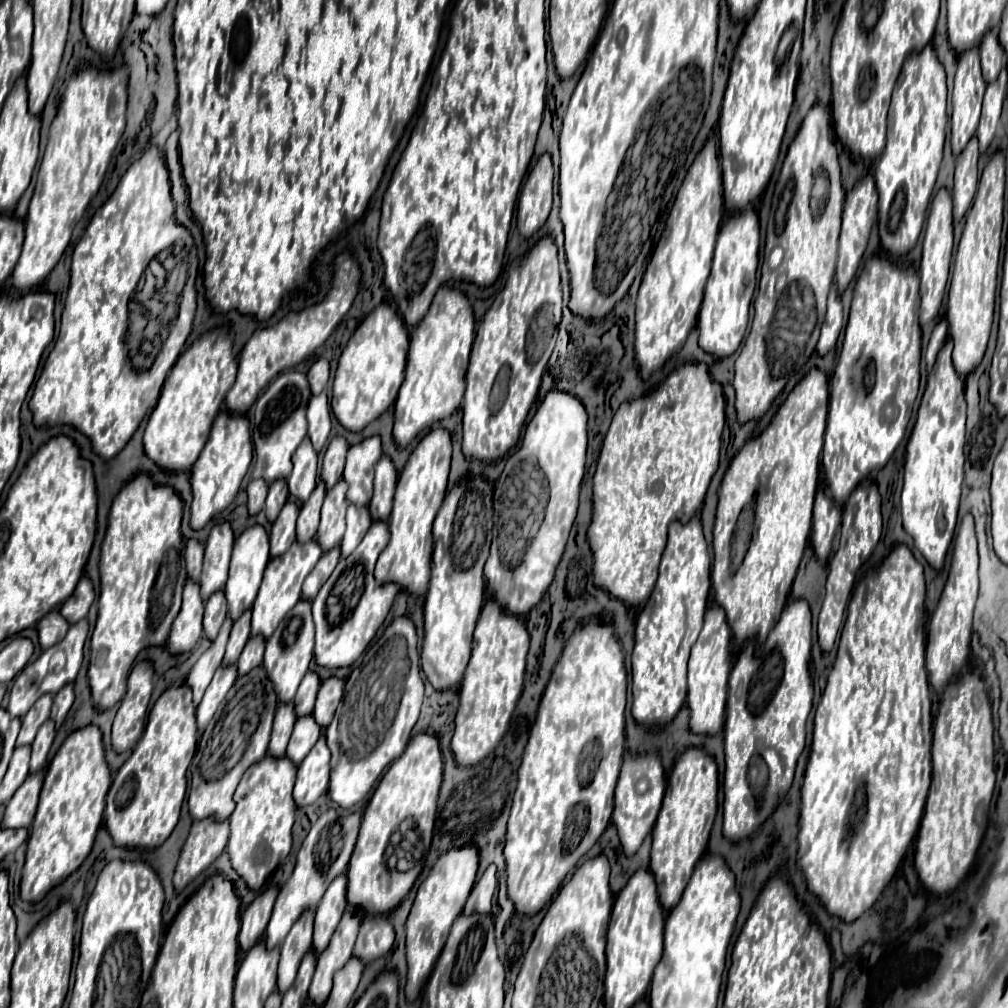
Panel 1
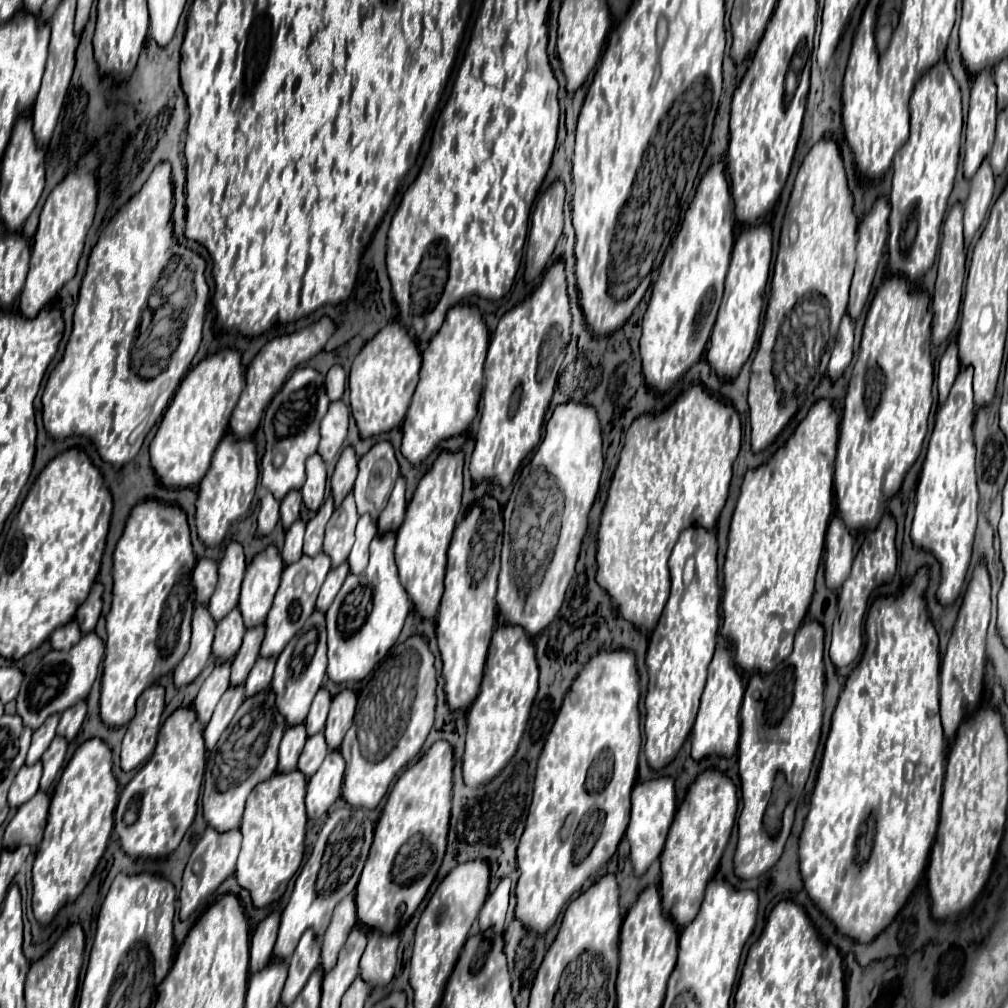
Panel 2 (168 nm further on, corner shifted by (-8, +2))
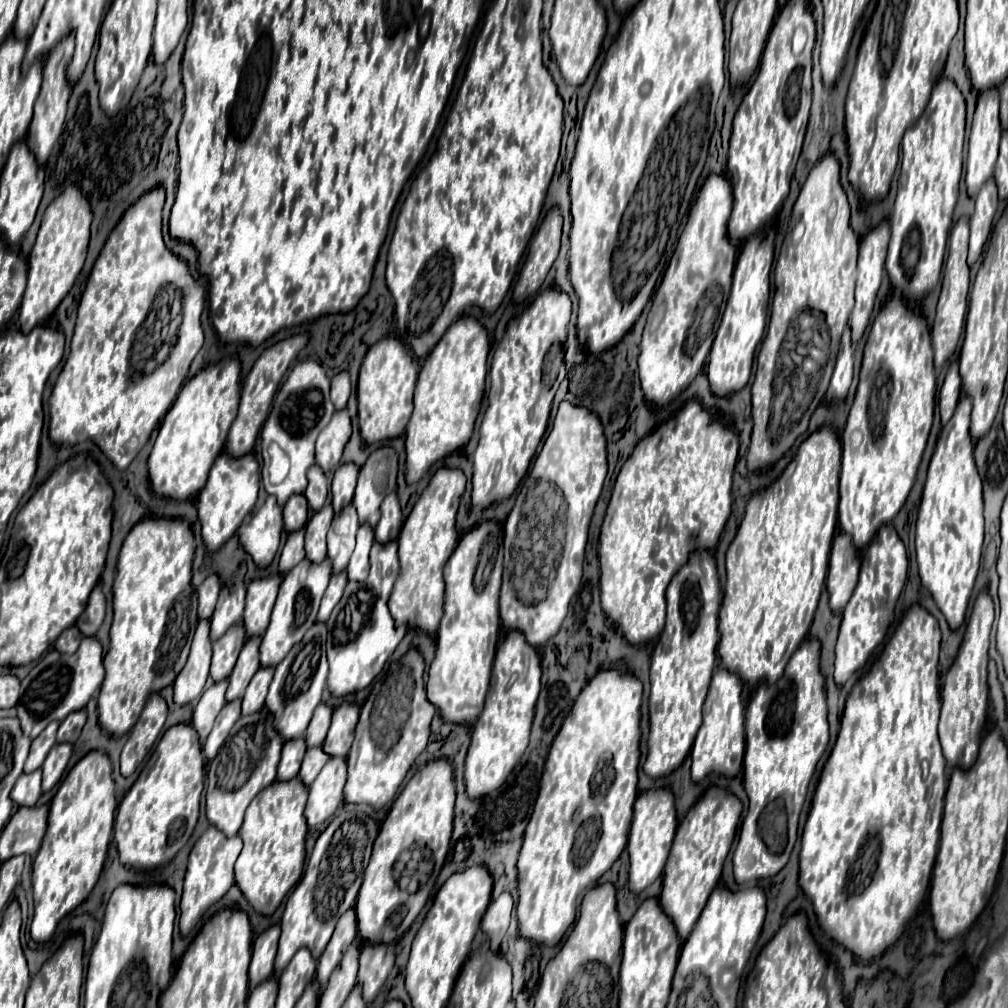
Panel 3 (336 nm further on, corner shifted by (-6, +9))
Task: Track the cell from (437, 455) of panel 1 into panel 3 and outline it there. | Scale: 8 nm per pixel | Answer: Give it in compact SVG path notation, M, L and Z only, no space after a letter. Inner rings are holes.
M439 468L431 476L427 488L421 492L411 514L407 516L401 534L397 538L401 572L395 582L393 594L389 598L389 612L395 624L409 624L429 634L437 632L439 620L443 616L443 590L445 590L443 566L459 540L455 516L463 492L465 492L463 472L455 468Z

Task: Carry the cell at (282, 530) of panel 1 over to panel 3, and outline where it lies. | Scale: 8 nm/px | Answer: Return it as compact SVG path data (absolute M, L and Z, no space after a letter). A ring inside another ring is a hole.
M295 530L287 536L287 542L285 542L285 548L281 552L281 558L279 558L279 572L285 574L289 572L289 568L293 568L295 564L299 564L303 558L305 558L305 548L303 548L303 534L305 530Z

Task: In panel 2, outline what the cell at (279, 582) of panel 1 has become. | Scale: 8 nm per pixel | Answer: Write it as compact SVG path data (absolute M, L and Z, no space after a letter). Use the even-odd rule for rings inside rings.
M319 553L317 557L307 557L303 555L297 563L289 565L283 575L281 575L281 587L275 595L275 601L273 601L273 607L267 615L267 633L265 633L265 639L263 639L263 645L261 645L261 657L279 657L281 651L285 649L285 645L299 633L299 629L303 627L303 623L309 619L309 615L315 611L315 601L317 601L317 593L319 593L319 587L323 585L323 579L327 577L327 571L331 569L331 559L327 559L325 553ZM307 575L315 575L317 579L317 589L313 593L307 593L305 591L305 577Z

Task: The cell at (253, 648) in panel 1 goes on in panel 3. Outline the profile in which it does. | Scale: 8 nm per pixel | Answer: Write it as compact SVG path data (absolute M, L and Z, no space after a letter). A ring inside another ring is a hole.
M267 666L267 668L259 668L255 672L255 676L251 678L251 682L245 690L245 696L243 696L243 714L251 714L265 704L265 696L267 696L271 678L273 678L273 670L275 668Z

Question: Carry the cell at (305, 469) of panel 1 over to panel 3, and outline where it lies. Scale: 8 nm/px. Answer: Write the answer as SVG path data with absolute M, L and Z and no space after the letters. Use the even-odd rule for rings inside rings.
M313 464L309 468L307 478L309 478L309 486L305 490L305 496L309 500L309 506L313 510L319 510L319 508L323 508L323 504L327 500L327 478L317 464Z

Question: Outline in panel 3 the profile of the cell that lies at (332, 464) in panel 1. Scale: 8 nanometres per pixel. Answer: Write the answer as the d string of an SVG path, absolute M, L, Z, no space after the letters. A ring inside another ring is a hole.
M353 462L341 464L335 470L335 476L331 482L331 502L333 502L335 512L339 512L345 504L351 502L355 484L357 484L357 476L359 476L359 466Z

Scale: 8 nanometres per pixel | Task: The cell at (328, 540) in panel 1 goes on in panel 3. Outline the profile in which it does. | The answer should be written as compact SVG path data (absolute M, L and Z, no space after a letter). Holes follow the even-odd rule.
M353 504L343 508L331 522L327 534L327 556L333 562L333 572L341 572L347 568L349 556L355 548L355 532L359 528L357 512Z

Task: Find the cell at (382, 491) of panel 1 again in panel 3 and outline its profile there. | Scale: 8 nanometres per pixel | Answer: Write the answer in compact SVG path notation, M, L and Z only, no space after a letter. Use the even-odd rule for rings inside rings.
M391 492L389 496L385 496L381 504L381 520L375 526L375 540L377 542L395 540L399 536L401 524L403 524L403 514L401 514L399 498L397 492Z

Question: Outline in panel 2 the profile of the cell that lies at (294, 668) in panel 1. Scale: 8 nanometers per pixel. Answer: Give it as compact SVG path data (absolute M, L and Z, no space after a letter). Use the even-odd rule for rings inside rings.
M315 611L307 619L303 631L299 635L295 635L293 641L279 655L275 675L273 675L273 683L271 683L271 689L275 691L275 697L277 697L275 703L279 707L279 713L287 719L287 727L295 727L295 725L301 725L305 721L307 711L311 707L311 699L321 689L325 669L327 669L325 615Z

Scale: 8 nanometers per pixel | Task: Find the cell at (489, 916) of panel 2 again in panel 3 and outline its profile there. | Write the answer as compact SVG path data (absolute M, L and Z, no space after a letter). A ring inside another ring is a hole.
M503 892L499 898L491 900L491 904L487 906L487 912L481 920L481 930L489 936L491 948L497 952L499 944L509 928L509 918L511 918L511 910L513 910L513 898L509 892Z

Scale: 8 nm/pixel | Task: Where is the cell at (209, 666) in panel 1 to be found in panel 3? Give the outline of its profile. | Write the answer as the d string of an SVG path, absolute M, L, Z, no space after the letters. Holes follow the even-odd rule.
M227 680L215 682L211 688L203 692L201 700L195 706L191 724L197 730L201 742L205 740L205 736L209 736L213 720L217 718L217 712L221 710L221 704L225 704L225 690L227 690Z

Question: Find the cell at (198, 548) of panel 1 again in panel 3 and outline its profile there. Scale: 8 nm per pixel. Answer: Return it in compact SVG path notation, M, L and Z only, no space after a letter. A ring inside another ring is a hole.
M209 574L203 584L197 588L197 596L199 596L199 618L211 618L215 602L217 602L217 594L219 594L221 582L217 574Z

